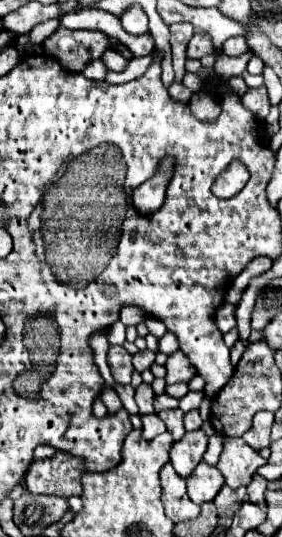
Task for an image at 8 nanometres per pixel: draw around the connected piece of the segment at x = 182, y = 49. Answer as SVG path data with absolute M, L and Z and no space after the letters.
M175 23L175 25L171 25L171 52L173 69L175 69L175 83L183 81L187 43L191 41L191 37L193 37L191 23Z

